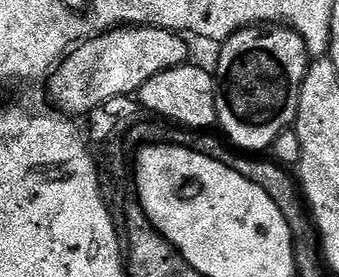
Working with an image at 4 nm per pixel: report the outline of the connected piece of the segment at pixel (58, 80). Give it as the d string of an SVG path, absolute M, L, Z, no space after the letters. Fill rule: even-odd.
M121 26L76 45L47 77L55 107L69 118L84 118L110 98L139 93L150 78L189 63L189 41L179 32L147 26Z

